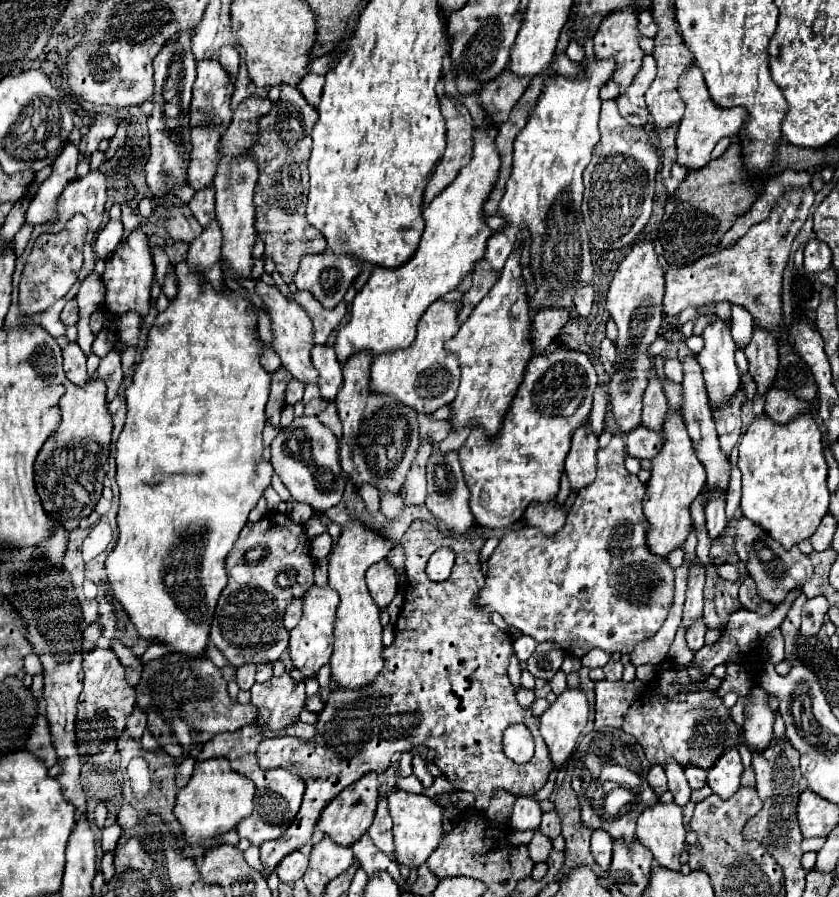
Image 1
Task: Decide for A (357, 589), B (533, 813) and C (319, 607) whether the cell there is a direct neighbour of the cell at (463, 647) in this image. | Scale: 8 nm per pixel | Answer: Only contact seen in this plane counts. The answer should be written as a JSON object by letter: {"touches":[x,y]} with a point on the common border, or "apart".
{"A":{"touches":[368,683]},"B":{"touches":[524,794]},"C":"apart"}

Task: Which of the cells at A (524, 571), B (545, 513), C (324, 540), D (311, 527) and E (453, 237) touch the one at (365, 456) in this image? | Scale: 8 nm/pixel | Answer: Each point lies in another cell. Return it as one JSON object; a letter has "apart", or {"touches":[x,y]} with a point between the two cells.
{"A":"apart","B":"apart","C":"apart","D":"apart","E":{"touches":[358,353]}}

